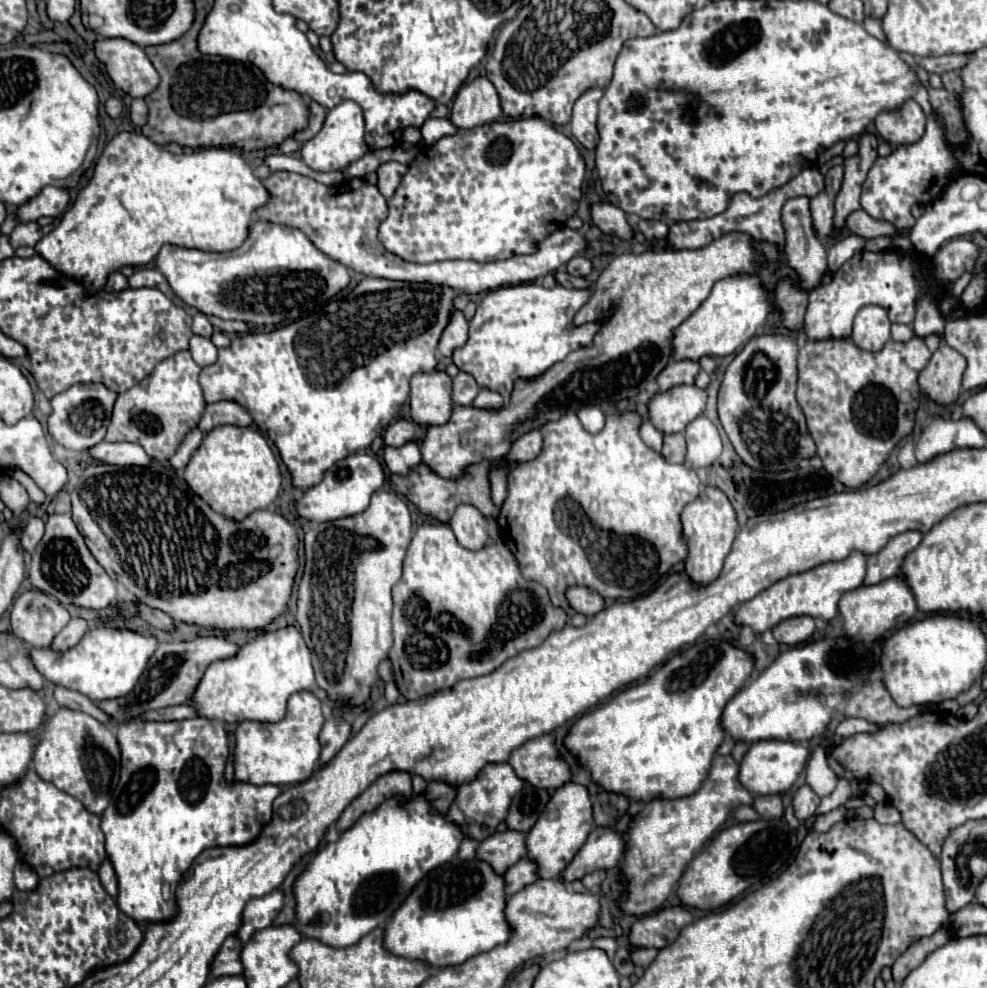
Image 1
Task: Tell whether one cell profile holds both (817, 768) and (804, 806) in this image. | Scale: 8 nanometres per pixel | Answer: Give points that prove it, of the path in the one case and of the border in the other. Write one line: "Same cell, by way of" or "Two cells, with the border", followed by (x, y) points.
Two cells, with the border (806, 783), (822, 799)

